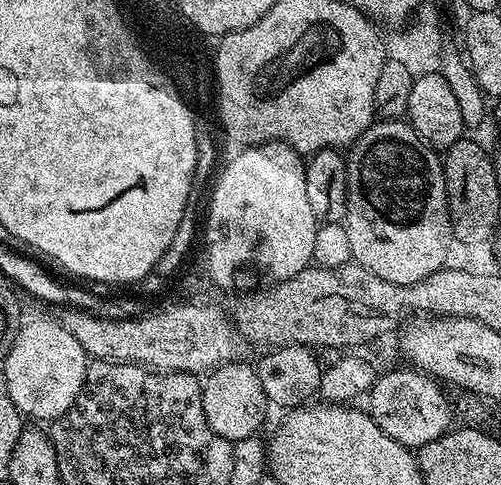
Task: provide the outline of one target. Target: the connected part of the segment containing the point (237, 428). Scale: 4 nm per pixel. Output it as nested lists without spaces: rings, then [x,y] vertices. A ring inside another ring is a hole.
[[[246,360],[227,361],[206,374],[202,382],[201,403],[205,407],[205,419],[221,439],[237,442],[249,439],[260,432],[263,420],[267,417],[269,402],[261,387],[259,370],[254,364],[246,365]]]

